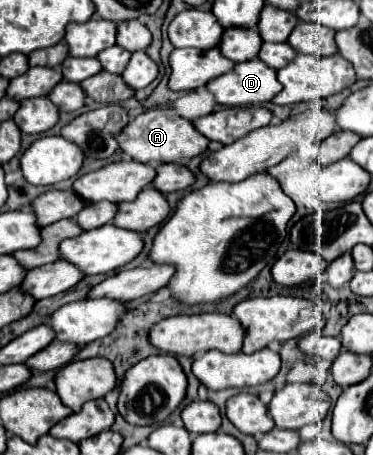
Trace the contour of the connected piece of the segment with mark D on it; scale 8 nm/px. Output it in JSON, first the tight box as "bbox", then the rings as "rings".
{"bbox":[207,58,281,106],"rings":[[[259,58],[237,64],[229,74],[211,80],[207,88],[223,106],[255,106],[271,102],[281,92],[275,70]]]}

